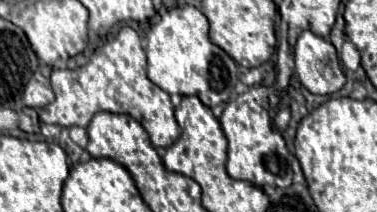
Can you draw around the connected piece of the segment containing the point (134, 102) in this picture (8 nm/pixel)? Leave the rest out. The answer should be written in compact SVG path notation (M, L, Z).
M123 26L113 42L99 46L91 54L85 66L75 70L51 72L55 102L39 110L41 122L69 128L69 126L87 126L99 110L129 114L149 132L151 144L155 148L169 148L179 138L181 128L173 116L173 104L169 94L147 78L145 66L147 60L145 60L145 50L141 48L139 34L133 28Z

